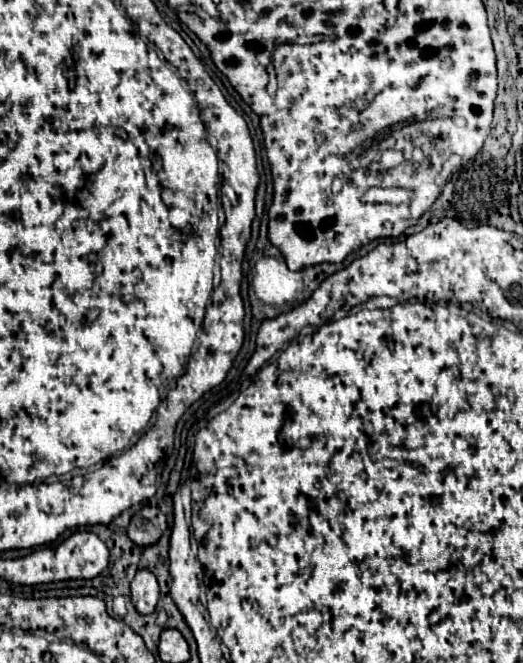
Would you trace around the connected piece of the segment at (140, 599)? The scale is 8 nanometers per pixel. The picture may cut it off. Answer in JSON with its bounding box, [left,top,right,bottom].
[130,569,160,613]

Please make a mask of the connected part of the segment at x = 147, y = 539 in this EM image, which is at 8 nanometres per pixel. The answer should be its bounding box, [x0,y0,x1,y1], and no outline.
[128,507,166,547]

